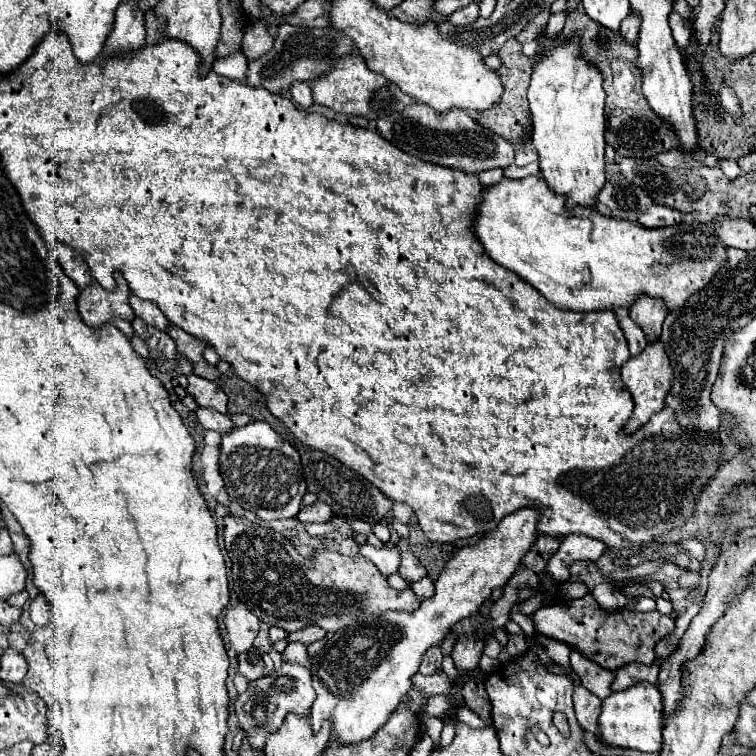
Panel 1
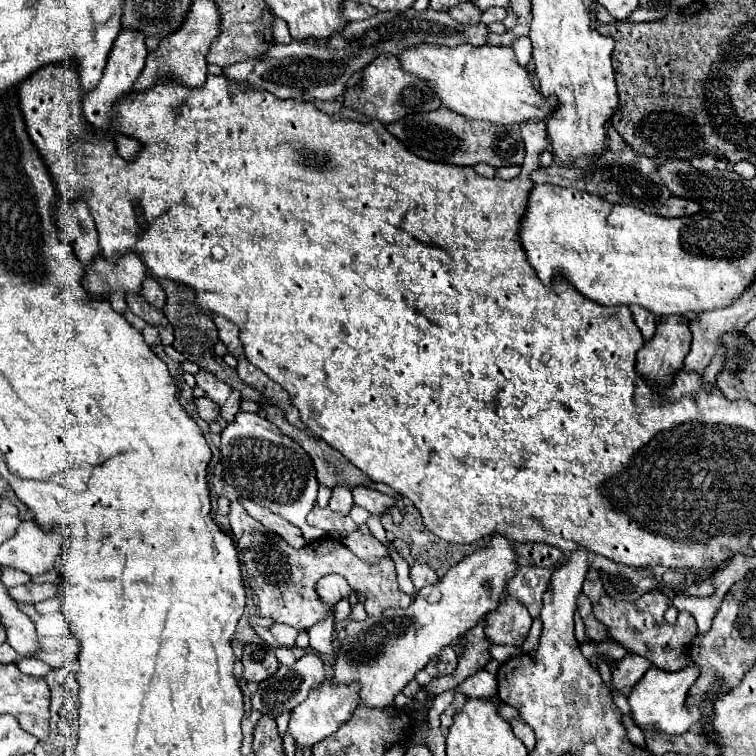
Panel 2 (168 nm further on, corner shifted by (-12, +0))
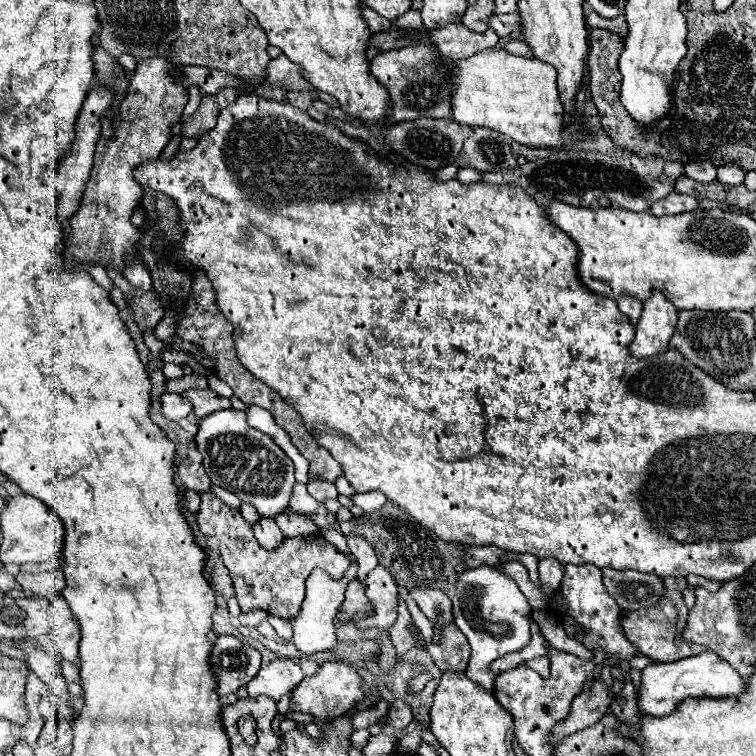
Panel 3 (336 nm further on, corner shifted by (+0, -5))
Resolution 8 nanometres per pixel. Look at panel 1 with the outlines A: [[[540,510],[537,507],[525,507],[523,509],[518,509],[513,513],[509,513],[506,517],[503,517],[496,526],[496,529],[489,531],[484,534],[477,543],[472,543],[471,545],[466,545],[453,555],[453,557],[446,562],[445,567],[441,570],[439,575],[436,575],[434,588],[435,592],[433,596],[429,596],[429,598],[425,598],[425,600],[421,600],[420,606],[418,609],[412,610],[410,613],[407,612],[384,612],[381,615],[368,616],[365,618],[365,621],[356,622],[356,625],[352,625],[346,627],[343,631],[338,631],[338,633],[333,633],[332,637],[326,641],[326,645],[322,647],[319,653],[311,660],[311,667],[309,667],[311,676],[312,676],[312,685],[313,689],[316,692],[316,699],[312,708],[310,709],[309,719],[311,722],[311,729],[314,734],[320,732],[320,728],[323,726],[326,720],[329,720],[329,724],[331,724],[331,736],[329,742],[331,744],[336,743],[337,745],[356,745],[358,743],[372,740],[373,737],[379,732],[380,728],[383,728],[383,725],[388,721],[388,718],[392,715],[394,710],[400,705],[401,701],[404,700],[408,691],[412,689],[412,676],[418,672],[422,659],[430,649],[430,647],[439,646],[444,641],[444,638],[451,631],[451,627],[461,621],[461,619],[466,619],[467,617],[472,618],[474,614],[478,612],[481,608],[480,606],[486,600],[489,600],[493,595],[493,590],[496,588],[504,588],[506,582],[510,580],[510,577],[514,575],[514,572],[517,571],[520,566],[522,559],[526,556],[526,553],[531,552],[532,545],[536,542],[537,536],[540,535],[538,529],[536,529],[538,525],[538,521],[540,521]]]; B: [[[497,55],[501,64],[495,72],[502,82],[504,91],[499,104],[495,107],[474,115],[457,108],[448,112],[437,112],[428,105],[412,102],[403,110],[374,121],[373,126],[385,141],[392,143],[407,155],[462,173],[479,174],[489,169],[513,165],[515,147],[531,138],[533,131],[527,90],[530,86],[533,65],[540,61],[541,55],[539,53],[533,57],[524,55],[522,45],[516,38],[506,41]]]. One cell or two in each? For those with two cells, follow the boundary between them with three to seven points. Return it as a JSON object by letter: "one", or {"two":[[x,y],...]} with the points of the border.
{"A":"one","B":{"two":[[474,115],[473,117],[478,123],[491,128],[515,146]]}}

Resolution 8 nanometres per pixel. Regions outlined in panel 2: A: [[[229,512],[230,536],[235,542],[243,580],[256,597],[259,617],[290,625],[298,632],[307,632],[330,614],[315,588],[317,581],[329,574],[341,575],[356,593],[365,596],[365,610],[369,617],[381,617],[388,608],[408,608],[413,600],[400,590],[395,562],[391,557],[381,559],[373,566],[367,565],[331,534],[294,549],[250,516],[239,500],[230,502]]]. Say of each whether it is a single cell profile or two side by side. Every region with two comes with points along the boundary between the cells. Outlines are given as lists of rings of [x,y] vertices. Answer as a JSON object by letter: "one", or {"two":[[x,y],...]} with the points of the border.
{"A":"one"}

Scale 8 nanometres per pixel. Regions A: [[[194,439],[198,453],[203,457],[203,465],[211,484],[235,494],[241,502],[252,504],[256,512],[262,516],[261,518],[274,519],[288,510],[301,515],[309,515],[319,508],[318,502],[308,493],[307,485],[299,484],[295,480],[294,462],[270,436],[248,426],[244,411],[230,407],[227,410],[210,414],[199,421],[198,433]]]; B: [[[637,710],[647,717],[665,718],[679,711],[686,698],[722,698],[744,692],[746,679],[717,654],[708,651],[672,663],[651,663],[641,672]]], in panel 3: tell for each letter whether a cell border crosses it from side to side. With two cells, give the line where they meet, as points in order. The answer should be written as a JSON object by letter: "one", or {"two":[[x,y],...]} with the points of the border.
{"A":{"two":[[297,483],[291,489],[288,509]]},"B":"one"}

